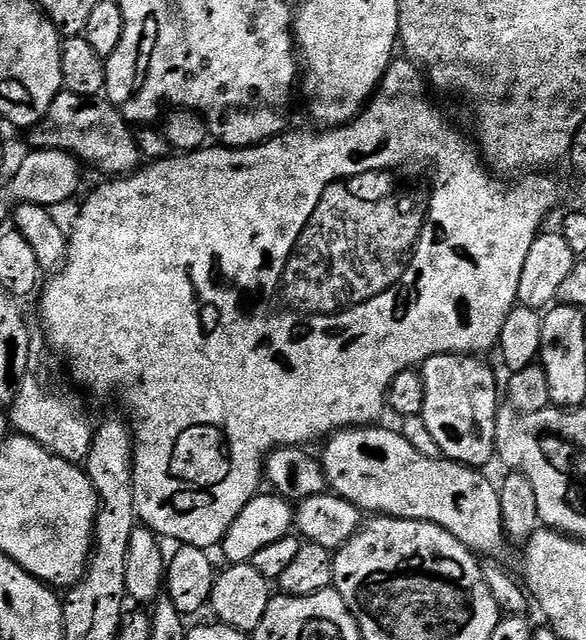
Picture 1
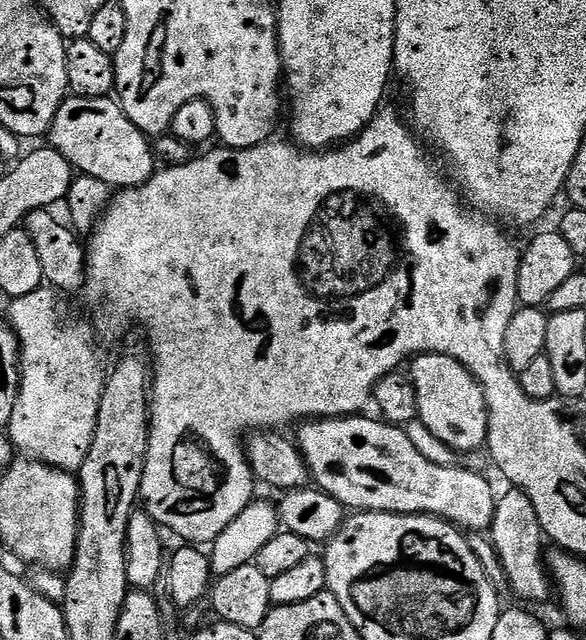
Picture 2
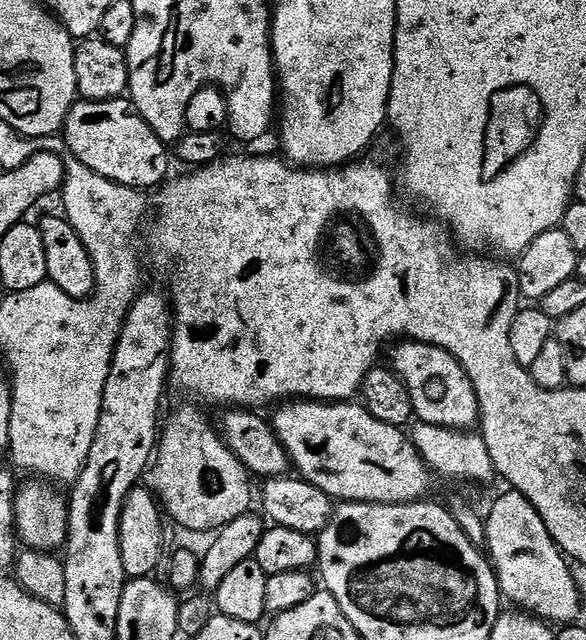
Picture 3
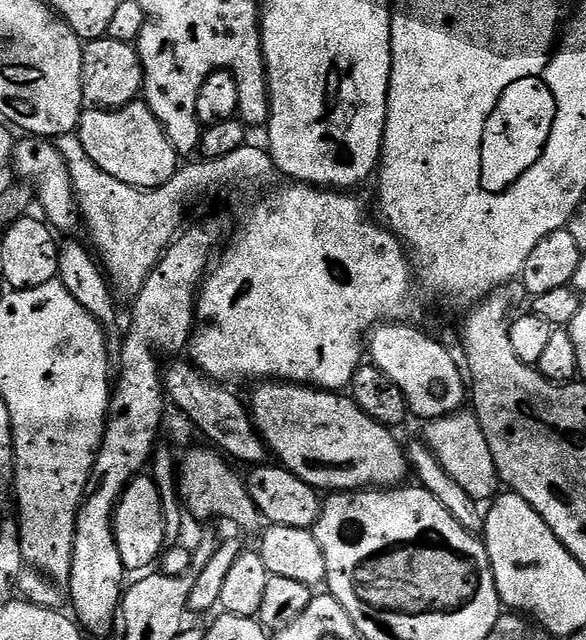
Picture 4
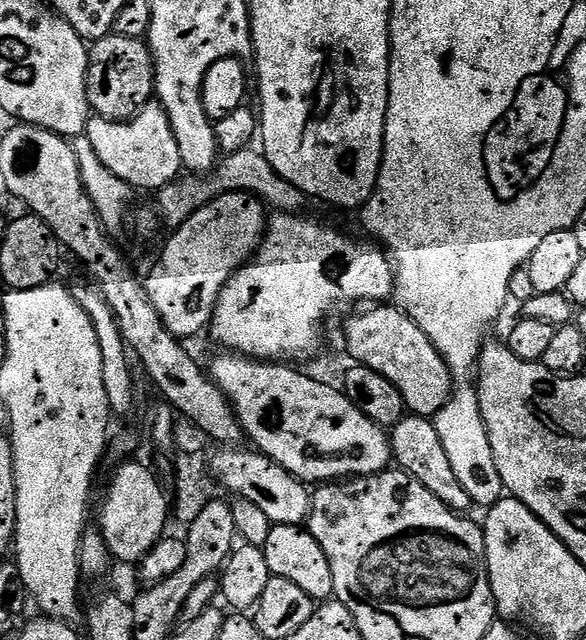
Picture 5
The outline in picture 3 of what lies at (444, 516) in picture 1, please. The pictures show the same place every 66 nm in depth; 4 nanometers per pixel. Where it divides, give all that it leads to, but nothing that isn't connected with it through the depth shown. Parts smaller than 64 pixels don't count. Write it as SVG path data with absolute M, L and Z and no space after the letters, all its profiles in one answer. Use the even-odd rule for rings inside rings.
M295 399L291 402L284 402L275 409L276 417L271 417L270 423L272 431L276 433L276 437L282 442L282 446L288 452L288 459L294 465L301 477L307 480L309 484L318 486L318 490L322 490L331 496L336 502L355 502L357 504L410 504L414 500L425 499L428 492L428 476L430 477L430 469L424 460L418 454L418 450L412 445L411 439L401 429L390 426L386 422L378 422L378 418L374 418L374 414L370 414L364 409L363 403L360 402L321 402L318 400L302 400Z

